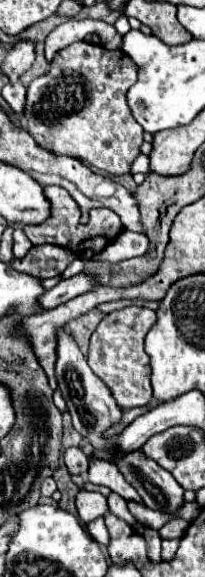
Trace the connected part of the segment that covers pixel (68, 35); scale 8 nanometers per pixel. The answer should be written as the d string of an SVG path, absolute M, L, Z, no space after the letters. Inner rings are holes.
M67 18L63 24L59 24L45 40L45 56L47 60L53 60L53 54L59 52L61 48L83 40L87 34L101 34L103 26L97 24L95 20L77 20L77 18Z

